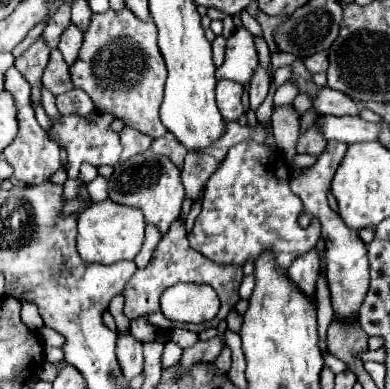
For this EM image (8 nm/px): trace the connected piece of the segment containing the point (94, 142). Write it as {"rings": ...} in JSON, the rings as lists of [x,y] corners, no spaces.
{"rings":[[[96,112],[92,122],[86,122],[86,120],[80,118],[80,116],[64,116],[62,122],[52,122],[52,124],[54,124],[54,128],[52,128],[52,132],[50,132],[52,140],[56,140],[56,142],[58,142],[60,146],[64,146],[66,152],[68,152],[68,162],[70,162],[68,176],[78,174],[82,162],[90,162],[90,164],[94,164],[94,166],[102,166],[102,164],[114,166],[114,164],[118,162],[120,152],[122,152],[122,146],[120,146],[118,134],[108,128],[112,120],[114,120],[114,118],[108,116],[108,114]]]}

